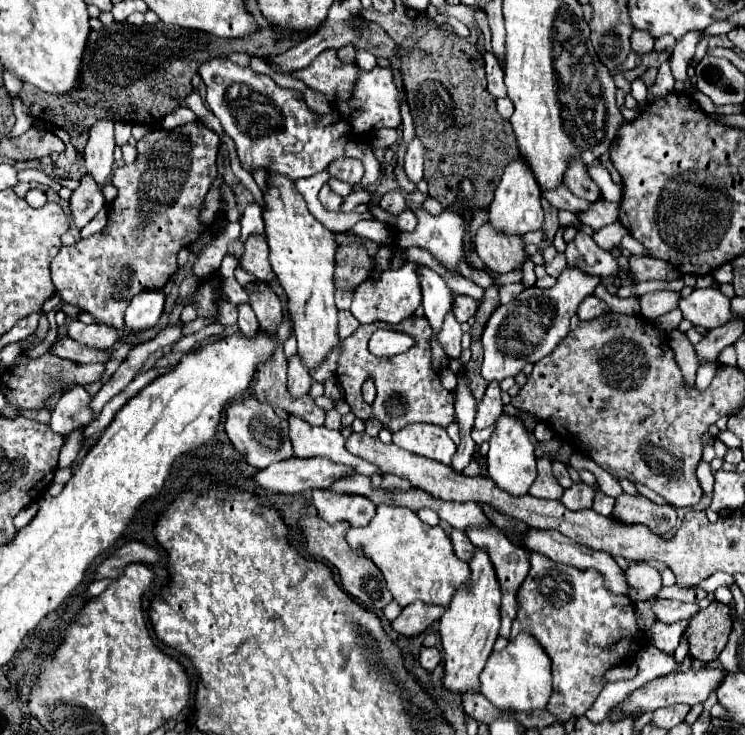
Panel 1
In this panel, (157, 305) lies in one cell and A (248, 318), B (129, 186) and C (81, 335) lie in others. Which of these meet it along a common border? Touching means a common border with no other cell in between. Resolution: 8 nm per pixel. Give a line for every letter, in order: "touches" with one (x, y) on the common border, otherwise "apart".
A: apart
B: touches (136, 295)
C: touches (128, 328)

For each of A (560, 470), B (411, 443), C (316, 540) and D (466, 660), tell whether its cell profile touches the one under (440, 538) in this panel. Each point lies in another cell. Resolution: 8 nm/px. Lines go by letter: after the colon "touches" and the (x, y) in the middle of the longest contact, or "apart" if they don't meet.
A: apart
B: apart
C: touches (368, 560)
D: touches (461, 584)

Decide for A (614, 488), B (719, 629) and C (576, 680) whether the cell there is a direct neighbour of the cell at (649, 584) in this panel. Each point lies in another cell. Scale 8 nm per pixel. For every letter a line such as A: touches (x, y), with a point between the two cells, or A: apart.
A: apart
B: apart
C: touches (630, 599)

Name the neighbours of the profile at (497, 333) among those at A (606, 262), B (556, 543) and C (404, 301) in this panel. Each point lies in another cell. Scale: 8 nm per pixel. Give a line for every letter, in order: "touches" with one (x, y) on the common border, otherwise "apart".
A: touches (584, 271)
B: apart
C: apart

